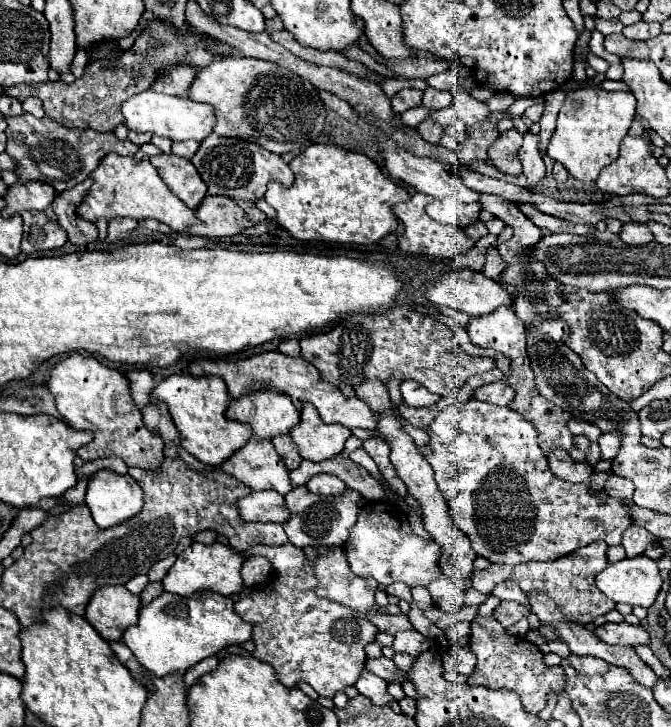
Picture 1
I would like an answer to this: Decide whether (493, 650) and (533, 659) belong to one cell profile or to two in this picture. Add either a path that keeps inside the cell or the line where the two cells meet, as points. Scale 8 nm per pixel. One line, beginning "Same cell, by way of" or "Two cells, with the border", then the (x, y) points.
Same cell, by way of (511, 648)

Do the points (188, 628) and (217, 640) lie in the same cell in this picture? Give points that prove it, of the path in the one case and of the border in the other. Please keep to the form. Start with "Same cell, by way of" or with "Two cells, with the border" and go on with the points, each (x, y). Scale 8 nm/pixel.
Same cell, by way of (202, 636)

